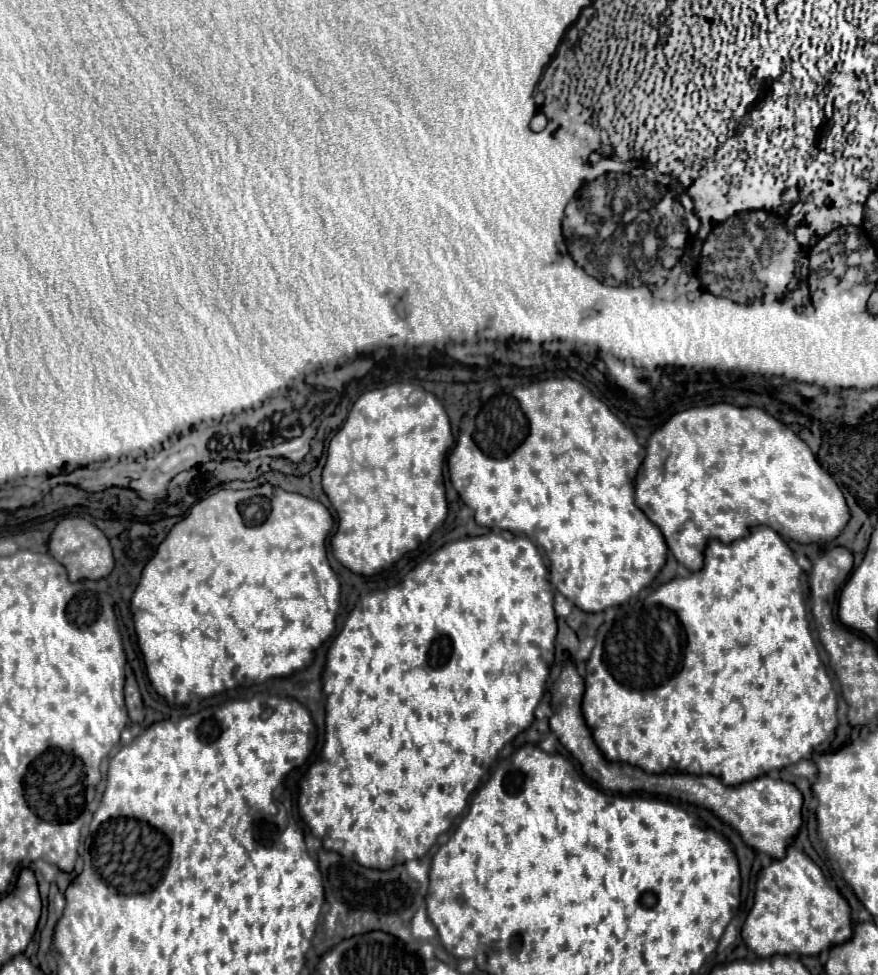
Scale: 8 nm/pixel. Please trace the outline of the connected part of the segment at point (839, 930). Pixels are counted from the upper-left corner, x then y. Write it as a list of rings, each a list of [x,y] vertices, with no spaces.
[[[795,845],[787,847],[783,859],[773,859],[759,871],[755,901],[743,923],[743,941],[759,955],[817,955],[853,935],[851,909],[841,893],[829,887],[823,871]]]

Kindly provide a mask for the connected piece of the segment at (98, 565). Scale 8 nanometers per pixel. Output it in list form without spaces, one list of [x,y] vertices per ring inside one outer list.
[[[65,517],[57,523],[49,537],[49,553],[67,569],[69,581],[79,579],[103,579],[113,571],[113,551],[109,545],[109,539],[99,531],[93,523],[89,523],[83,517]]]

